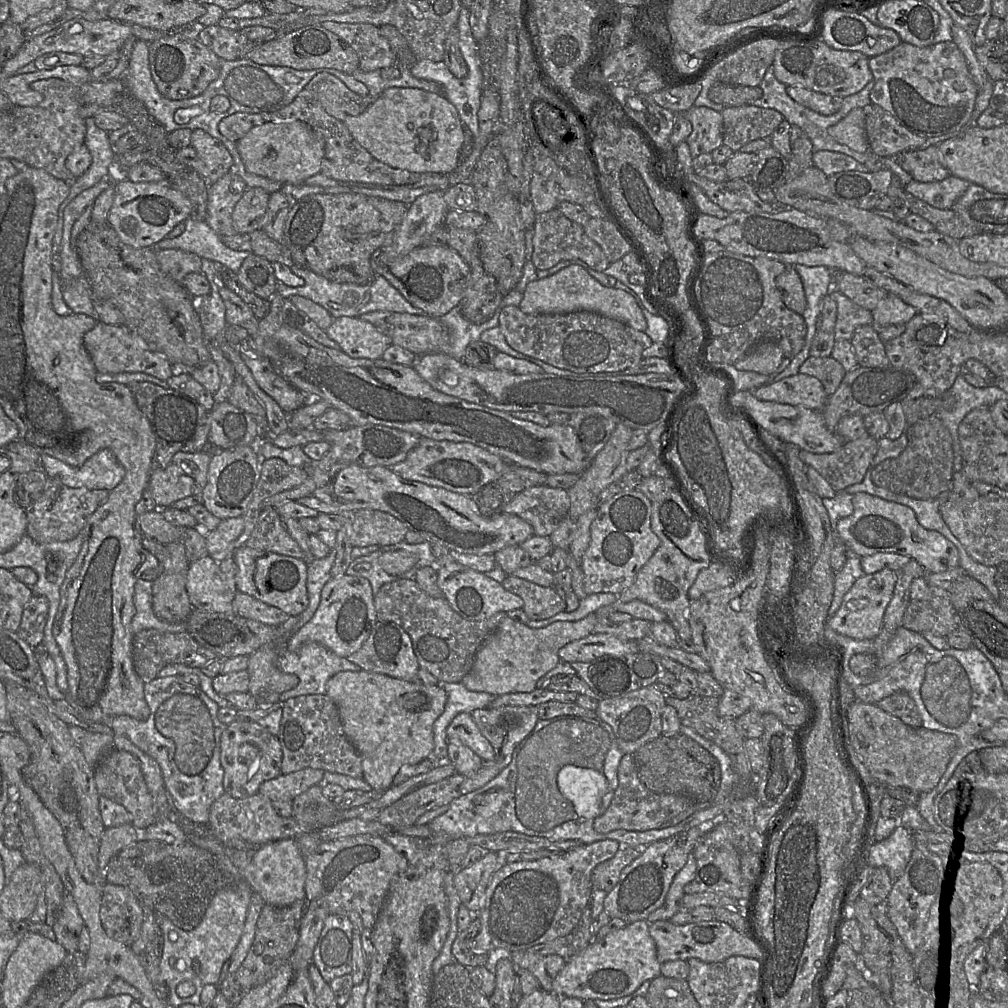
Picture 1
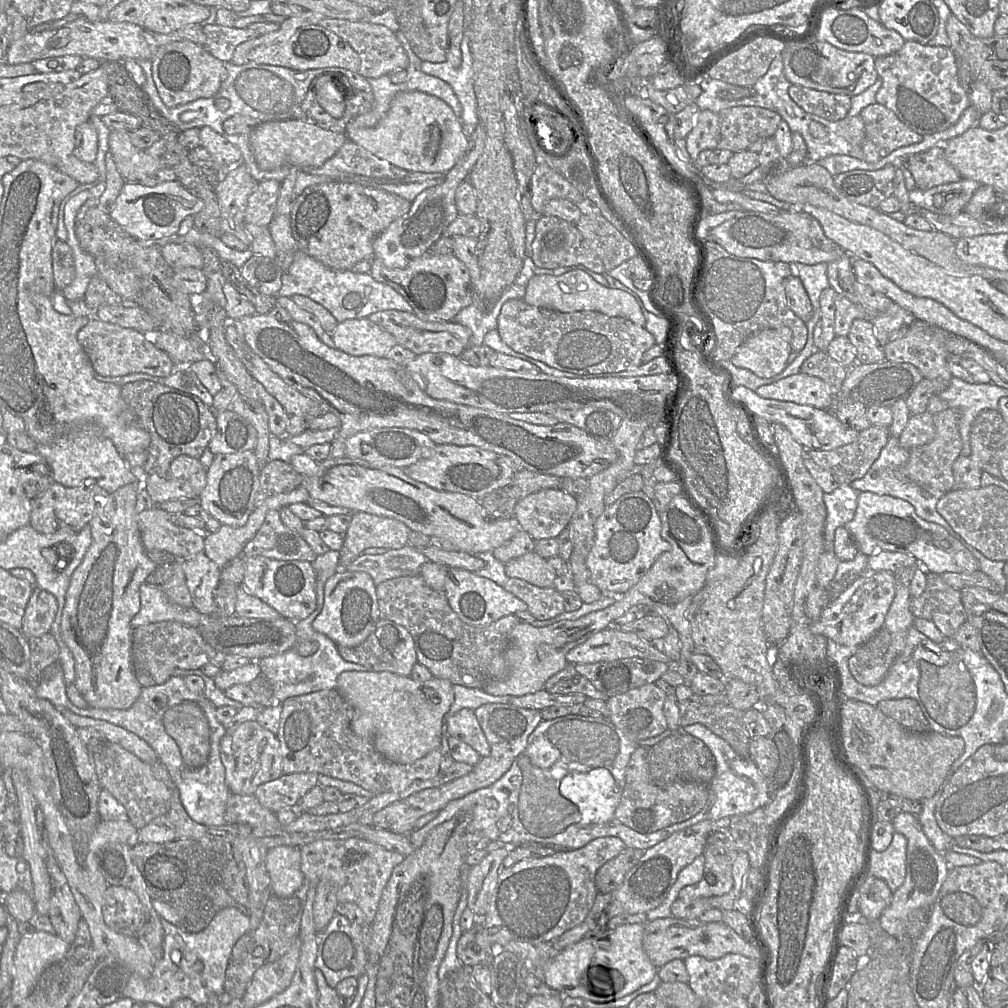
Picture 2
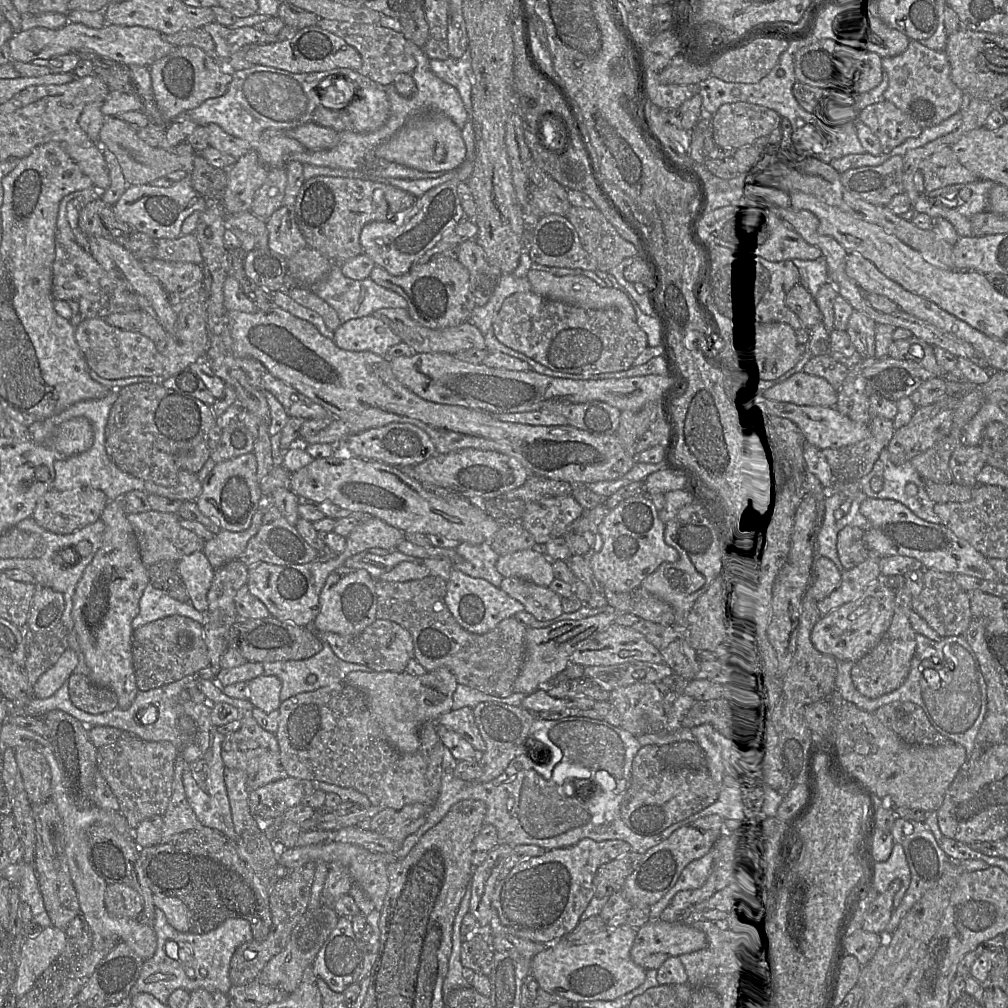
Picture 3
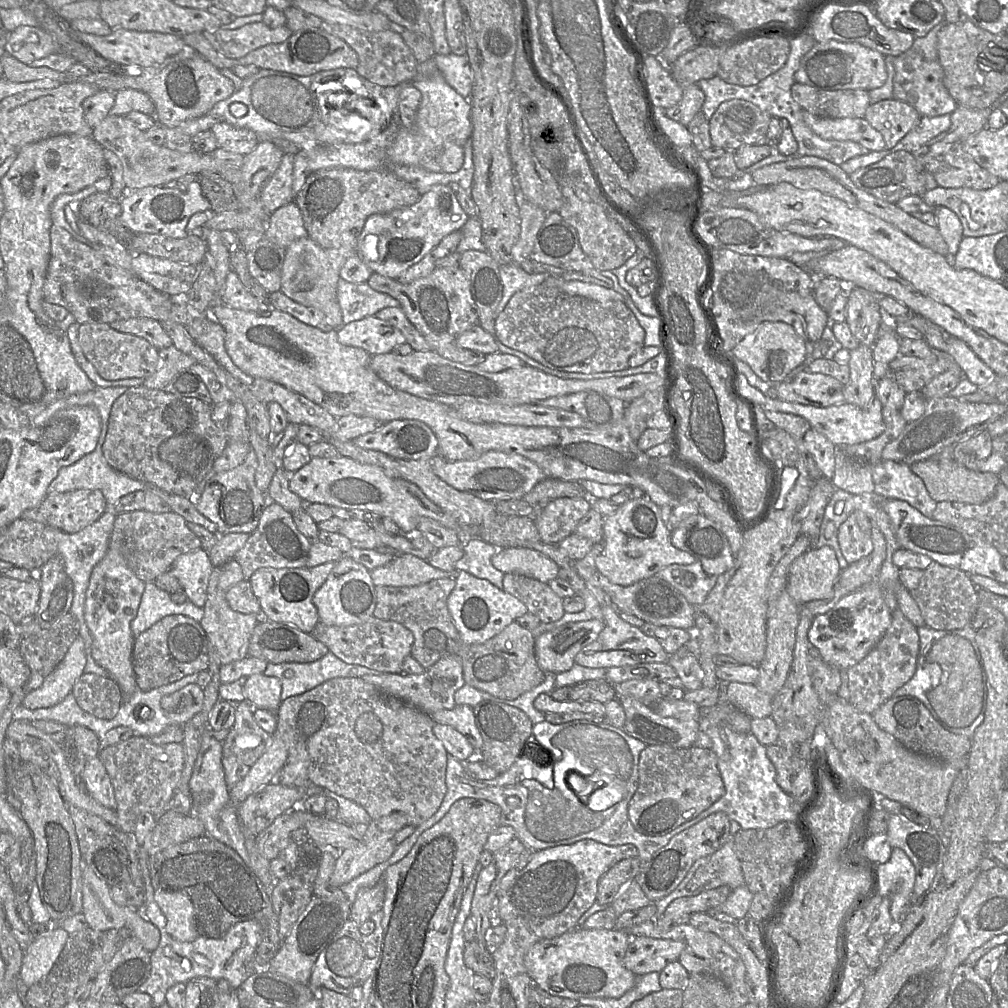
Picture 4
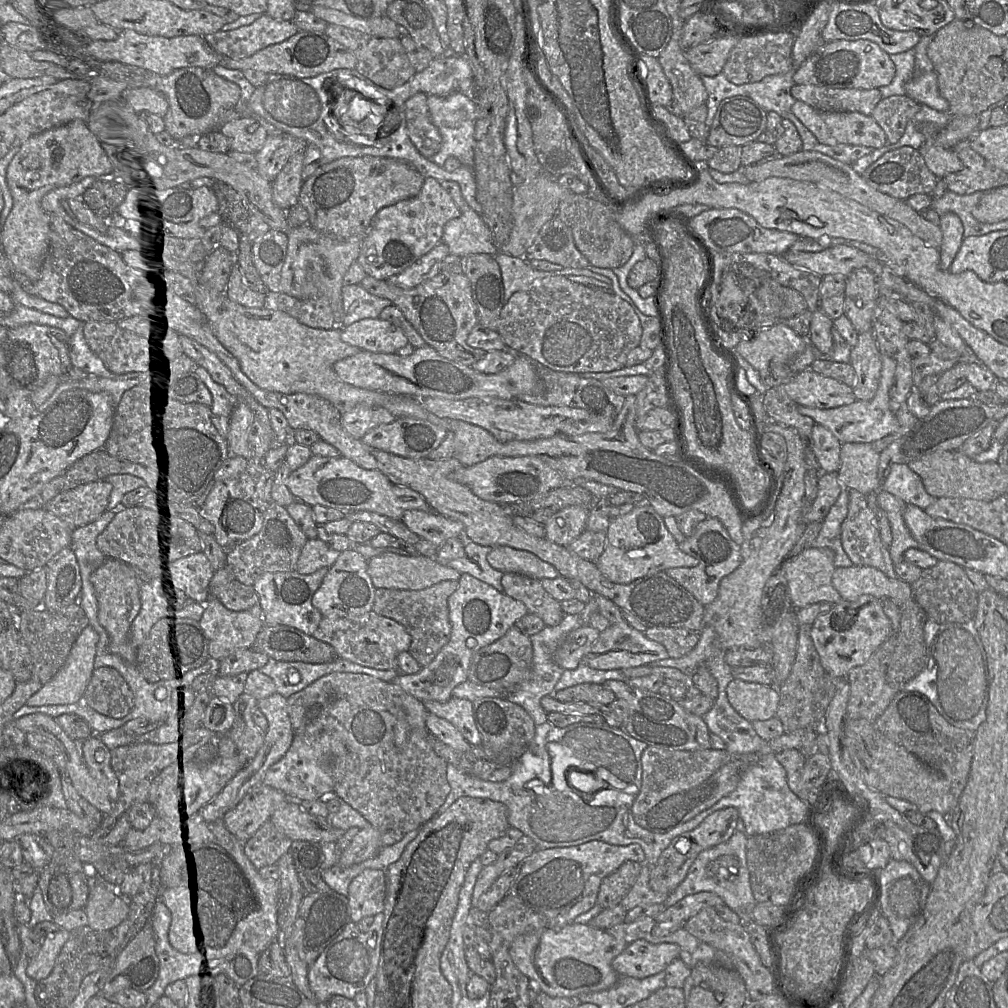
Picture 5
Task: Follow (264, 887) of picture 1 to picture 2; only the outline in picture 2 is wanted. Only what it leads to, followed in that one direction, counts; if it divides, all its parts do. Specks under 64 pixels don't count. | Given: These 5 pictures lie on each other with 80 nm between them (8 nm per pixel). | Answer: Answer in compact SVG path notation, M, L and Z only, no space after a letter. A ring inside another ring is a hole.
M277 846L266 855L266 868L271 880L273 895L292 896L305 880L301 871L300 847Z

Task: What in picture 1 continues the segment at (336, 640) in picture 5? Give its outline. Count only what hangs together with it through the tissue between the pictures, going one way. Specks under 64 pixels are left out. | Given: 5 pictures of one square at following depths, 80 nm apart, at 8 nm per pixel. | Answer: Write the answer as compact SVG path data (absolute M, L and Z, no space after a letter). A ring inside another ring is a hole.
M380 620L375 623L361 648L347 659L367 672L380 673L405 681L412 681L420 668L409 634L393 622Z

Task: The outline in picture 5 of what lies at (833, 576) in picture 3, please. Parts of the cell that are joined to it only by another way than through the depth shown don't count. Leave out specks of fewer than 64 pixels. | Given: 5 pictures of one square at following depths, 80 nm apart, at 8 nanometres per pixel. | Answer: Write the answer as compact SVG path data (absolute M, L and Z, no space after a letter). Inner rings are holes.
M807 548L793 558L786 558L780 566L790 591L790 599L795 609L801 609L818 602L836 604L841 596L833 587L832 577L835 571L835 552L830 548Z

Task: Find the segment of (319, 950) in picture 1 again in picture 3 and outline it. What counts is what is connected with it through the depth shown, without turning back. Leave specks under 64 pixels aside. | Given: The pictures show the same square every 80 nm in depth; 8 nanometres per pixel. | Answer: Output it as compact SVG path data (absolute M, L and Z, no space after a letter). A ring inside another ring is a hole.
M375 908L366 916L367 924L373 929L373 934L368 941L364 941L354 934L351 918L339 918L336 927L323 944L313 962L314 975L317 978L323 979L331 990L343 993L349 985L360 984L364 978L370 975L380 948L380 916L381 911Z

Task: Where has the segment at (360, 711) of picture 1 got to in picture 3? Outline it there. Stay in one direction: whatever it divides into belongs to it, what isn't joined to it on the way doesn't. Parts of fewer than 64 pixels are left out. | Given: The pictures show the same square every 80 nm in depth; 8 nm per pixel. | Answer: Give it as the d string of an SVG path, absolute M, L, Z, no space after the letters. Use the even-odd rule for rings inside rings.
M445 667L427 672L421 676L411 676L406 672L357 671L349 673L344 681L365 695L372 715L383 730L390 744L398 751L404 753L413 753L419 748L419 728L423 723L428 721L436 722L440 715L452 710L453 694L459 684L455 675Z

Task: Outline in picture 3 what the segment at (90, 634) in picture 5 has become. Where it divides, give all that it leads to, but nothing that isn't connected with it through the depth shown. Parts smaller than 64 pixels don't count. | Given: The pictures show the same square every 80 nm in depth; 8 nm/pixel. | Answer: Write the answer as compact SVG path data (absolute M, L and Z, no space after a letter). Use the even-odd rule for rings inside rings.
M67 648L59 660L39 677L32 690L33 698L52 696L74 673L77 664L77 654Z

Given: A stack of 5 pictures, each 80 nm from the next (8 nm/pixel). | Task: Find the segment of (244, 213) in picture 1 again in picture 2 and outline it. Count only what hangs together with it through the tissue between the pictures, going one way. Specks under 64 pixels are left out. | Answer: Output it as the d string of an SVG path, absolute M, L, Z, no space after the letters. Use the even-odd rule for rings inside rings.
M276 180L259 182L249 196L244 221L258 226L269 226L275 217L275 208L281 183Z

